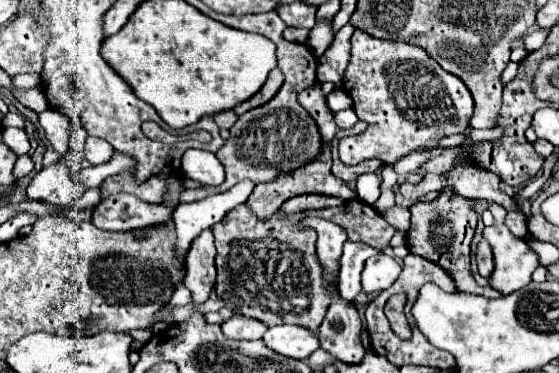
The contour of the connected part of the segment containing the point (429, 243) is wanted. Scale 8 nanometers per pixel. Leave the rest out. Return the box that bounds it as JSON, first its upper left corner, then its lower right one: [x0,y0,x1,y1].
[407,188,499,298]

